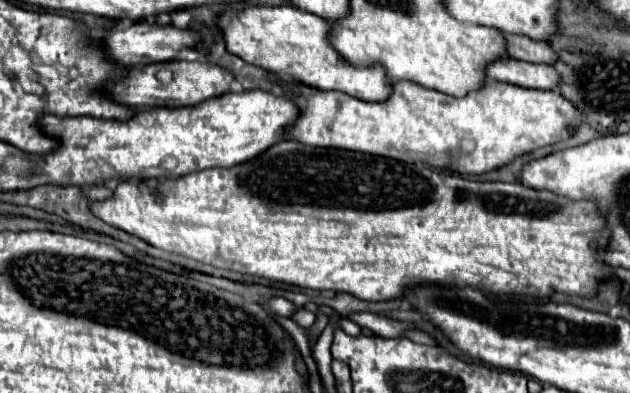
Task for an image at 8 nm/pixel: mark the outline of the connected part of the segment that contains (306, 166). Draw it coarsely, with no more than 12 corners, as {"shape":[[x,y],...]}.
{"shape":[[283,139],[89,203],[387,301],[595,295],[591,201]]}

